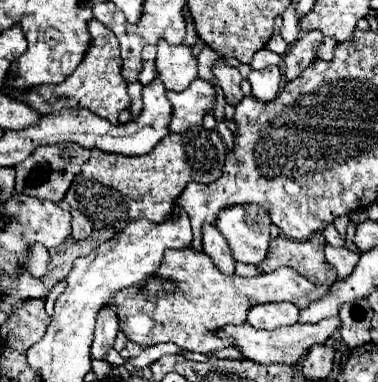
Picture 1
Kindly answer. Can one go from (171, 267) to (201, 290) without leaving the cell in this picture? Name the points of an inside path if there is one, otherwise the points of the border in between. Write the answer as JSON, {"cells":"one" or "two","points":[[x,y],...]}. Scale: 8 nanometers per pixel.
{"cells":"one","points":[[179,274]]}

